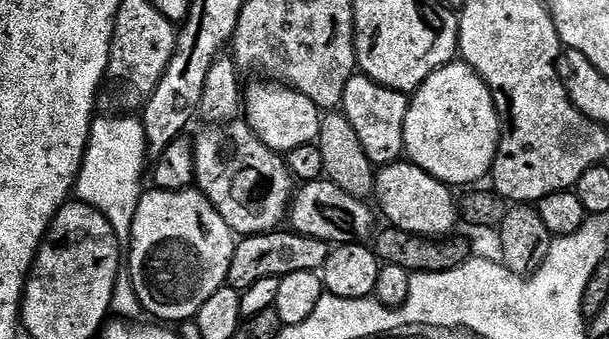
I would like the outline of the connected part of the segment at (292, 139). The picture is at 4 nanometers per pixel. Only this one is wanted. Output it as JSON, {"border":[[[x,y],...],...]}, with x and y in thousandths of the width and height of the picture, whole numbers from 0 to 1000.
{"border":[[[429,242],[399,283],[399,342],[409,378],[447,448],[473,454],[519,416],[527,392],[529,333],[521,307],[493,271],[460,254],[452,242]]]}

